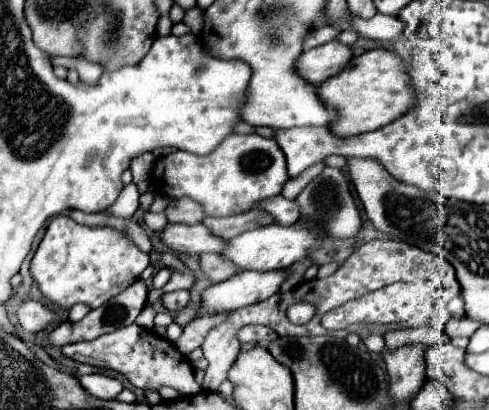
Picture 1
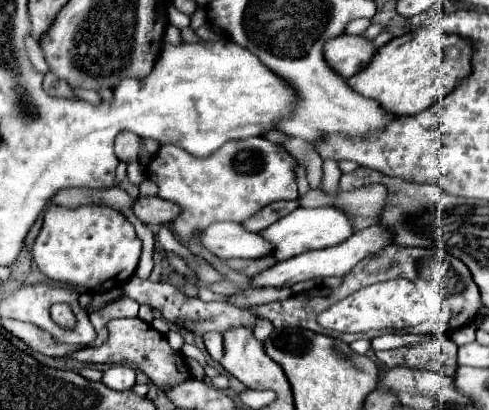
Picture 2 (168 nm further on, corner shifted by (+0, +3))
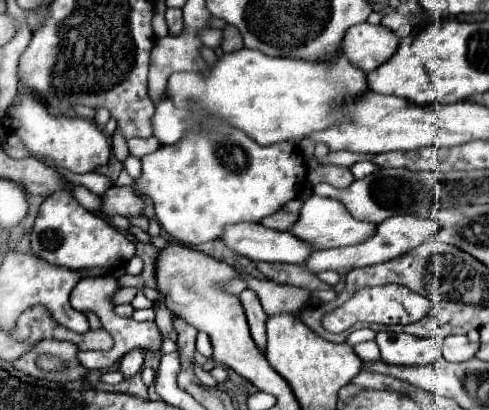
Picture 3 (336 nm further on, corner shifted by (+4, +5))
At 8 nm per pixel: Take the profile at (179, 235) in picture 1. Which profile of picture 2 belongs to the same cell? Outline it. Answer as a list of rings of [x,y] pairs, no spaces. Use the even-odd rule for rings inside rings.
[[[212,223],[202,231],[200,241],[208,251],[212,251],[216,257],[222,257],[222,259],[232,259],[232,257],[258,259],[258,257],[270,255],[270,243],[264,241],[258,233],[246,231],[240,223]]]

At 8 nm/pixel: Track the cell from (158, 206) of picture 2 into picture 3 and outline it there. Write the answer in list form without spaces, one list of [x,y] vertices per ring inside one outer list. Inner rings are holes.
[[[110,187],[102,197],[102,213],[106,217],[124,215],[124,217],[138,217],[142,215],[144,201],[140,195],[134,193],[132,187]]]

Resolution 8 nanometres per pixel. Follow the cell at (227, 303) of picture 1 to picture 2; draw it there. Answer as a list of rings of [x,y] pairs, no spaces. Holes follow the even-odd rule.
[[[374,225],[374,227],[368,227],[368,229],[362,229],[362,231],[354,233],[350,239],[346,239],[340,245],[326,247],[326,249],[320,249],[320,251],[308,251],[308,253],[302,253],[298,257],[290,257],[286,261],[278,261],[276,265],[268,267],[266,271],[262,271],[258,275],[252,275],[250,277],[250,287],[254,287],[254,289],[262,289],[262,287],[292,287],[294,283],[306,281],[306,279],[342,277],[360,259],[364,259],[368,255],[374,255],[376,251],[380,251],[388,243],[390,243],[390,233],[382,225]]]

